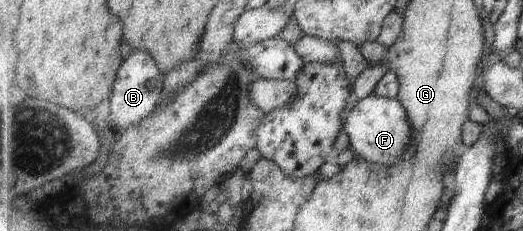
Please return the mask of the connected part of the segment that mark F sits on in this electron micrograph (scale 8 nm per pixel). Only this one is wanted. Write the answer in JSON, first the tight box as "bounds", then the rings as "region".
{"bounds":[344,93,412,165],"region":[[[373,93],[360,99],[350,110],[344,122],[344,131],[349,135],[350,148],[356,156],[375,164],[392,165],[407,153],[412,139],[412,122],[398,98],[392,99]]]}

